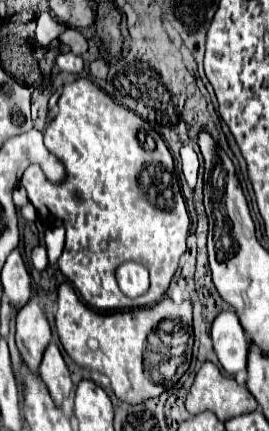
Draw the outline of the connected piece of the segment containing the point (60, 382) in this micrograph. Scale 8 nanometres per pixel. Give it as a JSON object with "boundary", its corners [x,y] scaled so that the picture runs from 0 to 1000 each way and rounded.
{"boundary":[[[182,796],[167,819],[160,819],[160,838],[145,852],[145,870],[160,879],[160,889],[175,893],[204,940],[219,944],[271,907],[271,889],[257,875],[257,861],[242,852],[242,838],[227,828],[227,814],[204,796]]]}

